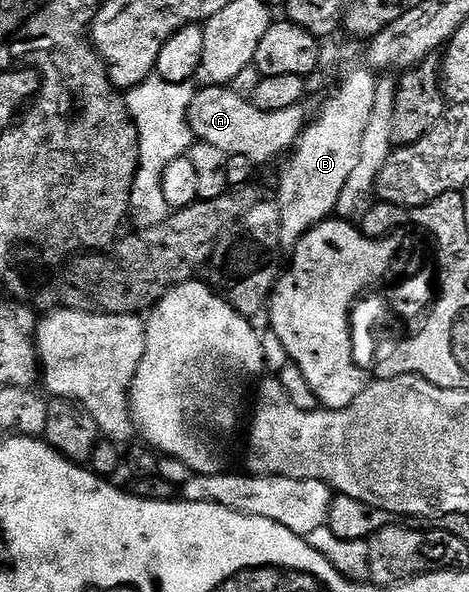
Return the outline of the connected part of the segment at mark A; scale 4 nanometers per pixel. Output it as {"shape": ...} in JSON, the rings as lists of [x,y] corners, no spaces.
{"shape":[[[204,85],[204,90],[196,89],[191,95],[191,103],[187,109],[187,123],[192,135],[198,141],[205,144],[213,144],[222,154],[228,156],[240,154],[248,158],[251,164],[263,162],[266,158],[271,158],[274,154],[290,151],[299,140],[299,135],[303,132],[305,117],[303,118],[302,109],[294,106],[281,112],[265,112],[261,108],[254,106],[244,95],[236,94],[227,86]]]}

